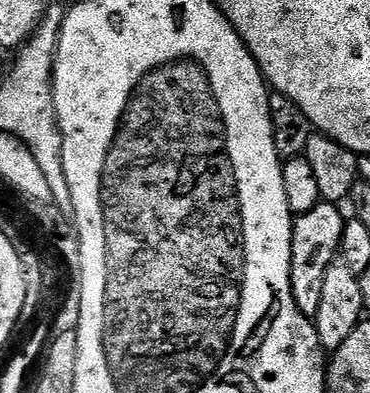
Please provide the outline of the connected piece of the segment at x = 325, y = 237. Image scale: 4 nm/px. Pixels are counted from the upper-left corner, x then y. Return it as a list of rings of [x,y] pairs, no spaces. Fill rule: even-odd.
[[[321,200],[309,212],[298,215],[291,228],[291,291],[293,292],[296,311],[307,320],[314,319],[317,308],[321,306],[321,287],[325,284],[325,272],[329,264],[336,261],[339,254],[345,221],[345,214],[339,210],[342,209],[336,203]]]

